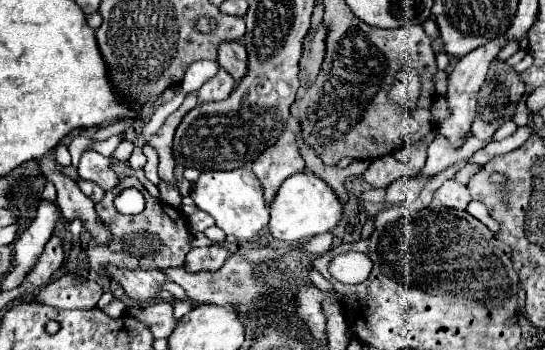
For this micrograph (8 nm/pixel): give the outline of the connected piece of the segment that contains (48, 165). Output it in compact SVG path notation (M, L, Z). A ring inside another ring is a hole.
M47 153L39 161L39 165L41 165L47 181L51 181L57 187L57 203L61 207L63 217L69 223L75 219L81 219L83 229L91 235L91 239L97 245L109 245L113 237L107 231L107 227L103 225L103 221L99 219L99 215L95 211L95 203L89 201L89 197L85 197L81 193L81 189L77 189L75 181L61 175L61 167L53 161L53 153Z

